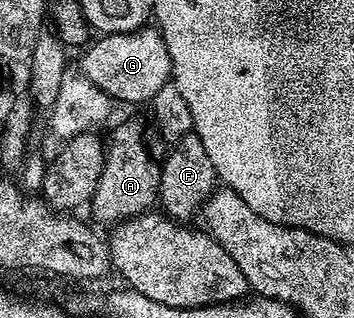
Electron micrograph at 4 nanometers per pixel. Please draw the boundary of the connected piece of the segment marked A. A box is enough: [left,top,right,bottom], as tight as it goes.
[93,118,161,224]

